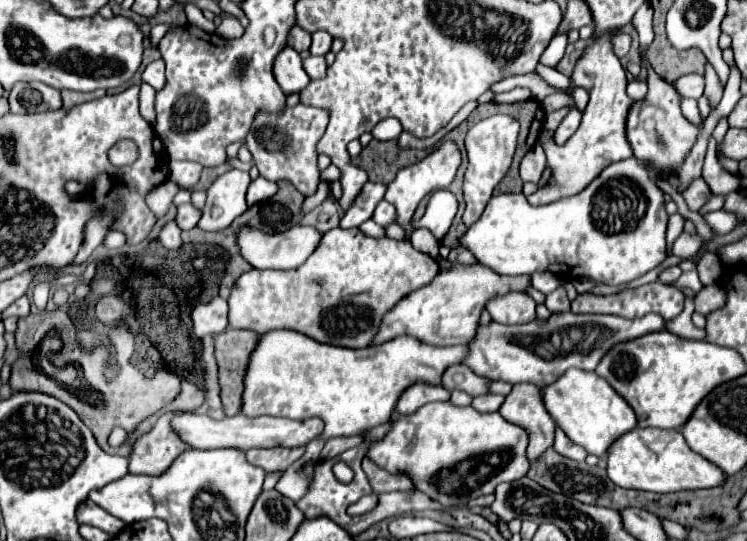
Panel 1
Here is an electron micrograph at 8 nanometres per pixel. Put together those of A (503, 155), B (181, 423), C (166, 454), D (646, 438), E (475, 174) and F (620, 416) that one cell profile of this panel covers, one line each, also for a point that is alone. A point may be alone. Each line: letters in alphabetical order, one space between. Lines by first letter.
A E
B
C
D
F

